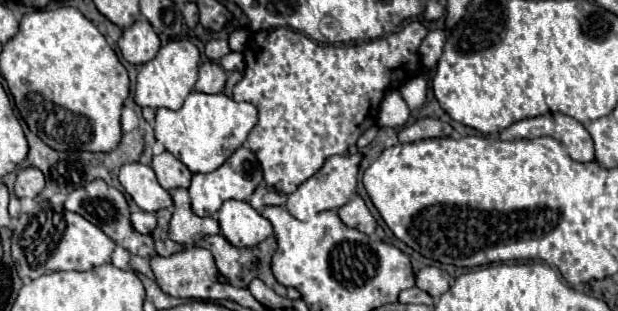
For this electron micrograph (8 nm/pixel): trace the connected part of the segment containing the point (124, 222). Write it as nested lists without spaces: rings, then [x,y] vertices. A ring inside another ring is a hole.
[[[94,180],[90,184],[86,184],[86,188],[76,188],[72,194],[68,194],[68,200],[64,206],[70,212],[82,214],[88,222],[94,222],[94,226],[102,228],[102,232],[110,240],[114,240],[118,246],[126,248],[130,254],[136,254],[142,258],[154,258],[156,256],[152,234],[140,234],[134,230],[134,226],[130,222],[130,208],[128,208],[126,196],[120,190],[116,190],[114,186],[108,186],[104,180]]]

